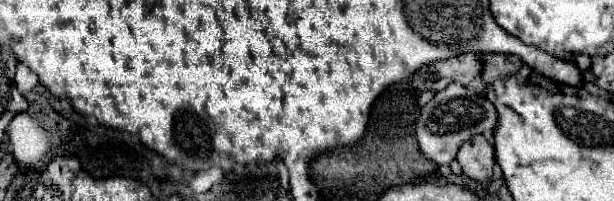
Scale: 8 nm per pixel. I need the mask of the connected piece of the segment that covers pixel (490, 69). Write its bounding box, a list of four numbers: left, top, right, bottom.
[481,53,523,83]

